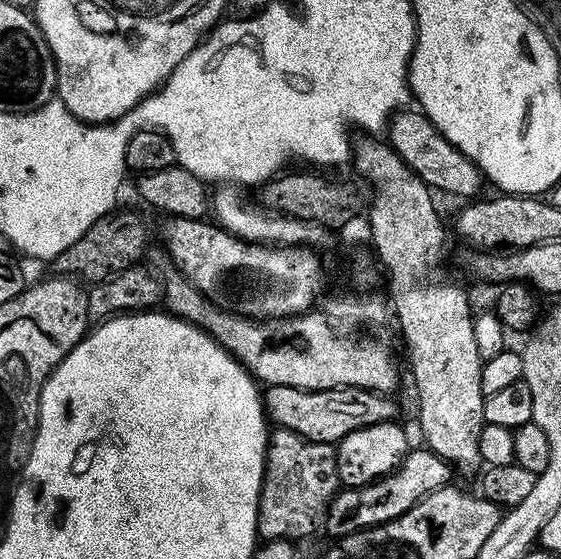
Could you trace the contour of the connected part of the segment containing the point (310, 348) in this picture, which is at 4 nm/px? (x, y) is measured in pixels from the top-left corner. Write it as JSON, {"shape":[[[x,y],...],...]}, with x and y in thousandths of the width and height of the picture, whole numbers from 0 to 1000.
{"shape":[[[262,440],[257,451],[257,476],[289,504],[289,542],[301,562],[317,571],[335,574],[349,581],[364,596],[371,596],[399,623],[412,639],[422,642],[462,687],[490,692],[492,689],[513,689],[520,696],[537,699],[583,699],[608,692],[640,692],[676,703],[702,703],[709,692],[709,657],[695,637],[695,628],[681,614],[622,614],[602,601],[602,592],[592,580],[581,578],[574,564],[547,560],[542,564],[520,564],[515,571],[485,571],[462,574],[446,571],[440,564],[421,564],[415,556],[401,556],[387,549],[378,537],[364,531],[342,503],[328,496],[328,488],[310,476],[294,440]]]}

